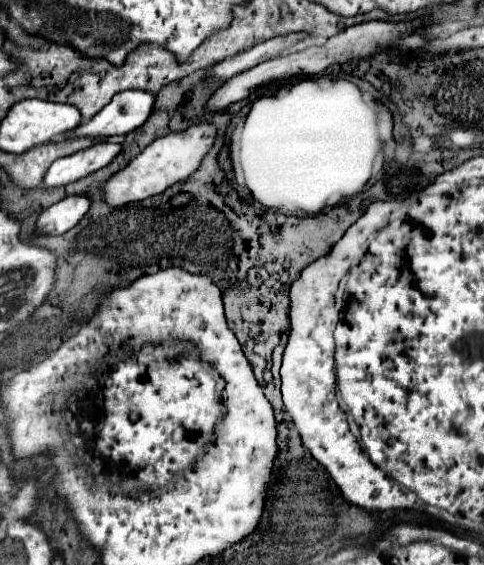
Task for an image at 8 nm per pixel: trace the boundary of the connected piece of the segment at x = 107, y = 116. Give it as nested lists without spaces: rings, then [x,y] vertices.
[[[129,89],[117,93],[109,105],[105,105],[93,119],[81,123],[75,129],[77,137],[85,135],[127,135],[141,127],[155,105],[155,95],[139,89]]]

